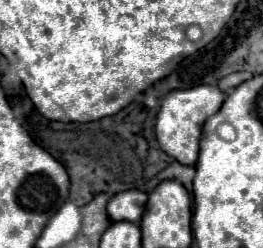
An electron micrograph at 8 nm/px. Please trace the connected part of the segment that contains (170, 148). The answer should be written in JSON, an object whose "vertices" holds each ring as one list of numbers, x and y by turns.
{"vertices":[[196,85,192,89,170,91,162,101,156,121,156,137,160,141,160,149,164,149,182,165,194,165,198,159,198,141,202,125,210,115,214,115,222,107,224,99,226,95,216,85]]}

